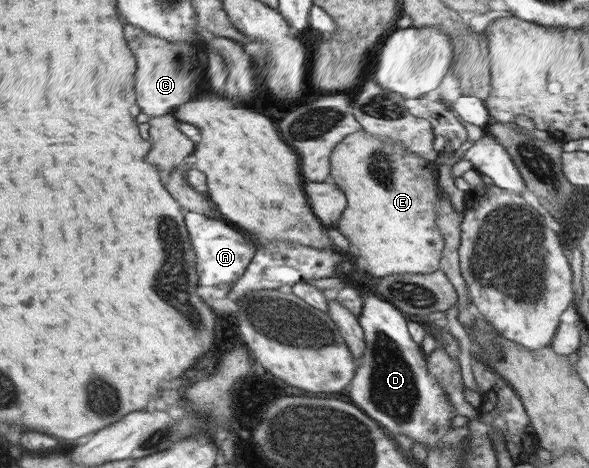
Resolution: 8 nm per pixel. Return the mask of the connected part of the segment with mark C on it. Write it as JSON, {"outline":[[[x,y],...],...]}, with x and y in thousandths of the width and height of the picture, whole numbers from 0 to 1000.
{"outline":[[[221,58],[214,60],[214,88],[228,109],[229,132],[234,132],[234,145],[229,147],[229,214],[238,239],[253,250],[294,244],[295,233],[311,224],[314,214],[334,205],[334,201],[324,201],[324,197],[334,197],[334,175],[338,175],[338,158],[331,154],[331,103],[317,98],[317,90],[287,90],[246,71],[239,62]]]}

